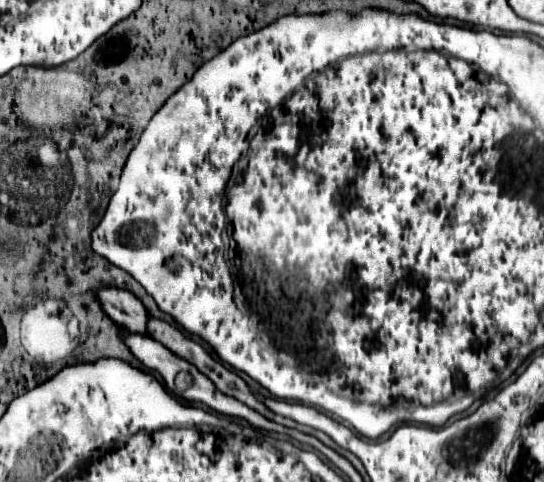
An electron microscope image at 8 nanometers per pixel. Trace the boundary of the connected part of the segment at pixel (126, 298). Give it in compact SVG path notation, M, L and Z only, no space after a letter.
M103 287L99 291L99 303L103 313L117 325L129 329L131 333L145 333L147 309L143 303L127 289Z

